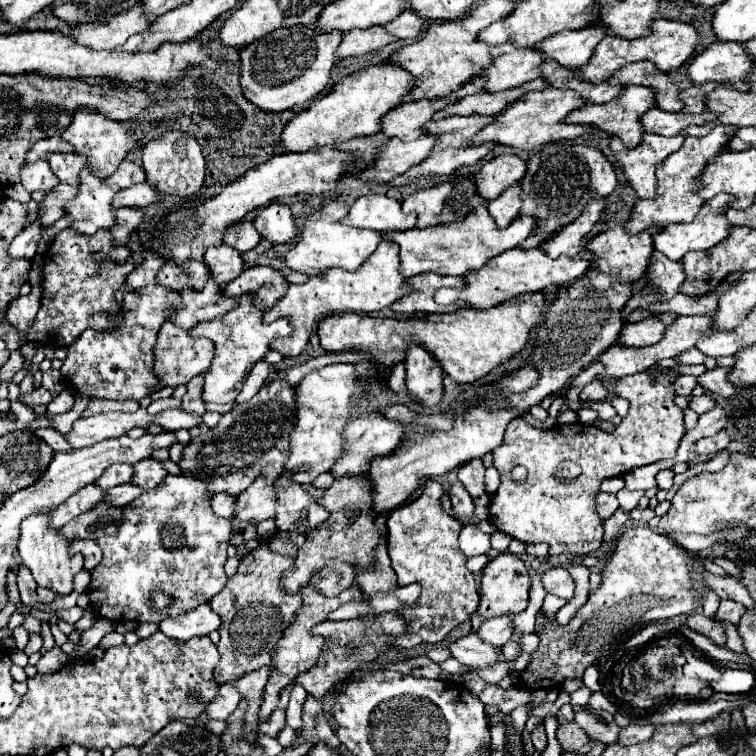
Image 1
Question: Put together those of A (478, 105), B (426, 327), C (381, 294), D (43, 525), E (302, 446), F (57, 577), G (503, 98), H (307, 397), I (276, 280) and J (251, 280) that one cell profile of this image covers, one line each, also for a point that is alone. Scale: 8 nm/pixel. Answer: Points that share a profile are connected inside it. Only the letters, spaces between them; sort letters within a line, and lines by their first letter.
A G
B
C
D F
E H
I J

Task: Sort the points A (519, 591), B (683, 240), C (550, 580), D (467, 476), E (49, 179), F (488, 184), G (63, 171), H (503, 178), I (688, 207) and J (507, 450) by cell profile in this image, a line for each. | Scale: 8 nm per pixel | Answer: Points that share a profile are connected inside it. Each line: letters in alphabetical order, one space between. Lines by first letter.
A
B
C
D
E
F H
G
I
J

